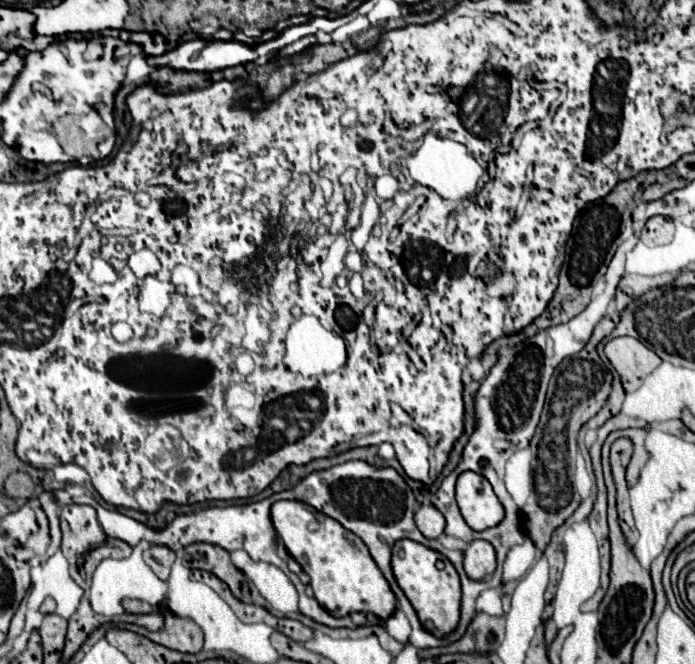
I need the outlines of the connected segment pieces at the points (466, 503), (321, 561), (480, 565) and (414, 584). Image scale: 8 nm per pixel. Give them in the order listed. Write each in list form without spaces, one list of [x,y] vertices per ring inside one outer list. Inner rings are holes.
[[[472,470],[462,472],[456,480],[456,502],[466,524],[472,530],[486,530],[502,522],[504,508],[490,482]]]
[[[300,500],[274,502],[270,516],[278,538],[308,574],[314,598],[332,616],[342,618],[352,612],[372,612],[378,618],[388,618],[394,612],[394,592],[372,560],[366,544],[354,532]]]
[[[472,540],[464,550],[464,570],[472,580],[480,580],[486,574],[494,572],[496,568],[496,554],[490,542],[486,540]]]
[[[404,538],[392,546],[392,570],[398,580],[398,586],[410,600],[422,626],[428,632],[442,638],[458,626],[460,594],[462,594],[460,578],[458,578],[456,568],[452,566],[452,562],[444,554],[440,554],[432,548],[426,548],[414,540]]]

